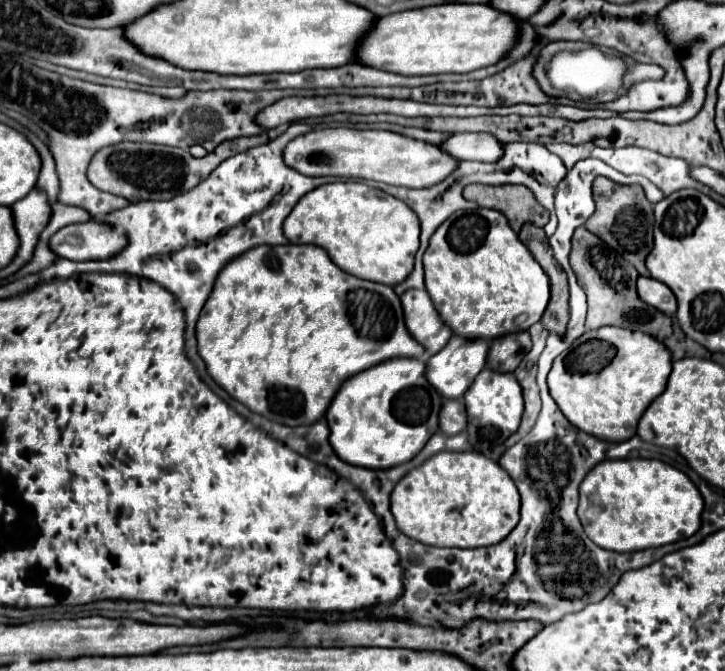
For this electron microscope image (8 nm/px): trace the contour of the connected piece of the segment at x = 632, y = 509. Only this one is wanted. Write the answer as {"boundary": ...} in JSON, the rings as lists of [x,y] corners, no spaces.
{"boundary":[[[657,459],[605,461],[581,483],[579,519],[587,537],[601,549],[629,553],[693,537],[701,527],[703,497],[679,469]]]}

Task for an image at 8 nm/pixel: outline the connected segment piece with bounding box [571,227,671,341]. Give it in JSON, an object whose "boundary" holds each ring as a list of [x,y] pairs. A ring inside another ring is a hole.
{"boundary":[[[579,227],[573,233],[573,249],[571,249],[571,267],[583,287],[589,303],[587,311],[587,329],[599,329],[603,325],[615,325],[631,331],[641,331],[657,341],[665,341],[671,335],[671,317],[649,307],[637,297],[635,267],[625,261],[617,251],[605,245],[597,235],[589,233],[585,227]]]}

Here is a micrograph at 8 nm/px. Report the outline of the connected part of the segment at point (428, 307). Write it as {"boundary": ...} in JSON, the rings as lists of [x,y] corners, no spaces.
{"boundary":[[[409,289],[401,295],[405,325],[417,343],[423,345],[425,353],[431,357],[451,339],[453,331],[441,321],[433,307],[431,297],[423,289]]]}

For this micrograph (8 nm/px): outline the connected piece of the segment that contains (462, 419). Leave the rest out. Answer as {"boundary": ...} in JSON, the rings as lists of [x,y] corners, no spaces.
{"boundary":[[[461,399],[443,401],[441,415],[439,415],[439,429],[445,435],[457,435],[457,433],[465,431],[465,427],[467,427],[465,403]]]}

